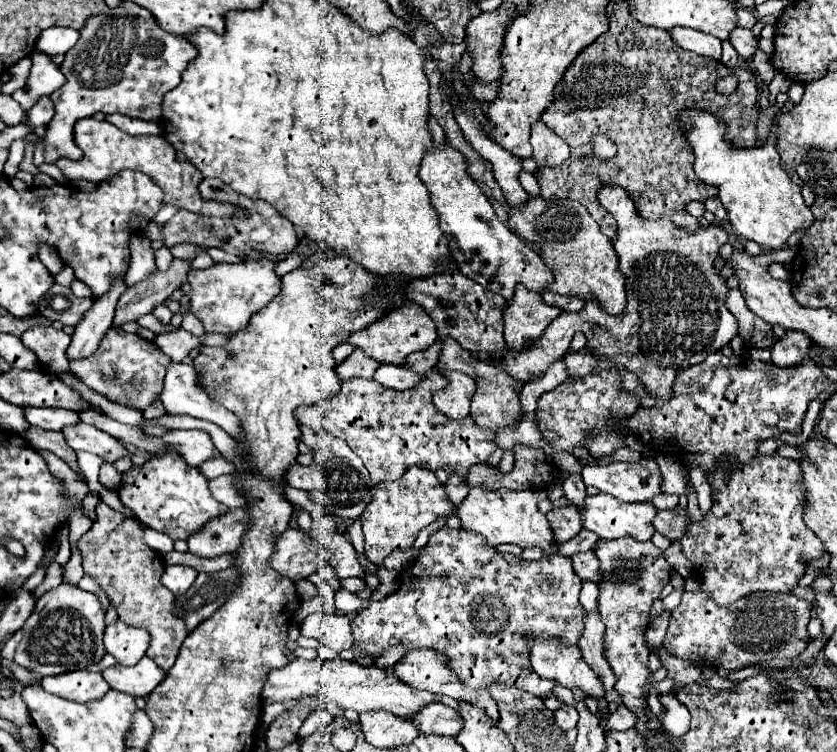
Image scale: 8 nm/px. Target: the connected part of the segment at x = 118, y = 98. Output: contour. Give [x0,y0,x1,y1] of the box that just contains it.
[44,1,198,163]

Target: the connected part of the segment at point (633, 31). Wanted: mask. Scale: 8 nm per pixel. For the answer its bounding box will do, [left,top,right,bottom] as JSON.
[534,1,758,241]

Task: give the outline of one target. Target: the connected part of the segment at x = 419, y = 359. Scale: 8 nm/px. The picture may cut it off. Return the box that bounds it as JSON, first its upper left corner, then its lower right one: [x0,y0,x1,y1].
[406,337,444,373]

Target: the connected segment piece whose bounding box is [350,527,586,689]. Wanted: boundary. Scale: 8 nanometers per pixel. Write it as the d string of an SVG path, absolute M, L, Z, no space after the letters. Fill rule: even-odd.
M442 527L440 531L430 535L430 541L424 549L420 549L418 557L414 559L414 563L400 573L400 585L392 595L386 595L380 601L370 601L368 607L358 609L356 617L350 621L352 623L352 635L354 635L354 649L356 651L366 651L368 655L376 657L382 651L386 651L388 647L396 647L396 645L404 645L408 651L426 647L426 649L434 649L438 653L442 653L450 665L450 669L454 669L454 673L458 673L460 681L472 689L480 689L480 687L488 687L492 683L502 683L502 685L512 685L518 675L522 673L522 669L530 669L530 645L532 639L558 639L562 645L576 645L578 637L582 635L582 617L584 617L584 607L578 601L578 593L582 587L582 579L576 577L574 569L572 569L572 559L562 557L562 555L550 555L550 557L542 557L540 561L534 563L524 563L518 557L512 555L500 555L494 547L490 547L486 543L486 539L480 533L472 533L466 529L450 529L450 527Z

